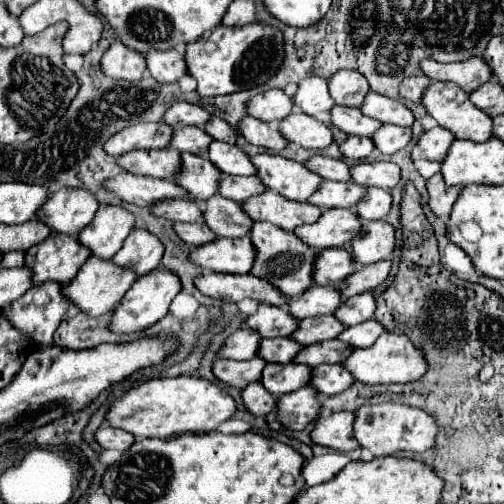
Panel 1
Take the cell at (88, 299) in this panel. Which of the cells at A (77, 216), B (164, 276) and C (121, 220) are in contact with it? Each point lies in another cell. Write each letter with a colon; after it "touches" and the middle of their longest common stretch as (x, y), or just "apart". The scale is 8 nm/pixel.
A: apart
B: touches (128, 289)
C: touches (101, 258)

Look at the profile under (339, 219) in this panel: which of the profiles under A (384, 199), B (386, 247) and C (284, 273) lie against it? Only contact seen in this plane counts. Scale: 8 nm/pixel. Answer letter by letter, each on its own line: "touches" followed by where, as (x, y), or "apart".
A: touches (357, 214)
B: touches (356, 234)
C: touches (303, 241)

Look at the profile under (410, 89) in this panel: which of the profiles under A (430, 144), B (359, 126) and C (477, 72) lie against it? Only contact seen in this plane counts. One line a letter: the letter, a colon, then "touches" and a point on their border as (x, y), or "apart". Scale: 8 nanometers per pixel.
A: apart
B: apart
C: touches (425, 75)

